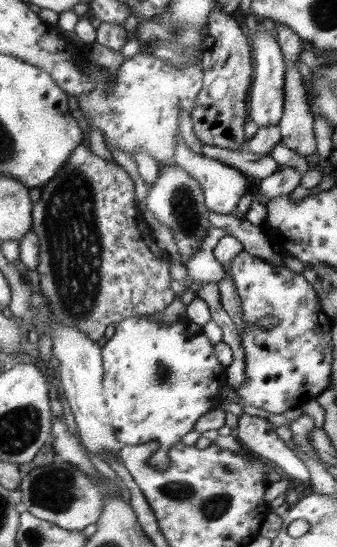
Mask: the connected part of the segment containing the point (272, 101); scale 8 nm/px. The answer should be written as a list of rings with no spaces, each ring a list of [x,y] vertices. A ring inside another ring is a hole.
[[[259,22],[252,44],[253,74],[248,97],[248,118],[255,122],[259,128],[275,127],[282,117],[284,106],[284,81],[287,66],[283,62],[283,53],[275,34],[269,24]]]

